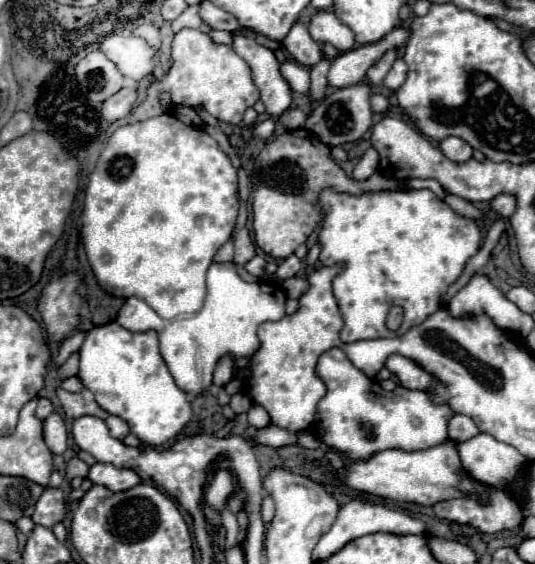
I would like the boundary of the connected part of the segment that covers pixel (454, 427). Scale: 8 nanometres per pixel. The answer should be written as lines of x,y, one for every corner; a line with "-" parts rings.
452,415
448,421
448,433
480,433
480,429
474,425
474,421
466,415

